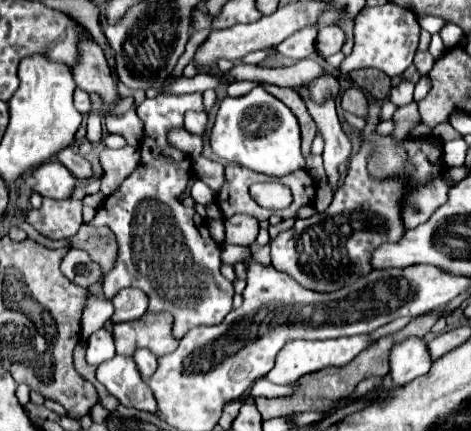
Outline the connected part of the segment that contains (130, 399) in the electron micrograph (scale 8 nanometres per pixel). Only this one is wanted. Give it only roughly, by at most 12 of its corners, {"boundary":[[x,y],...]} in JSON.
{"boundary":[[115,354],[97,380],[123,406],[155,412],[133,358]]}

